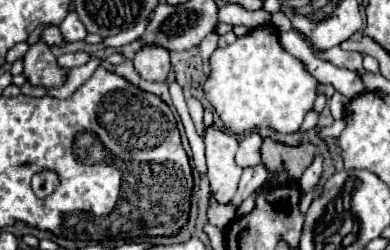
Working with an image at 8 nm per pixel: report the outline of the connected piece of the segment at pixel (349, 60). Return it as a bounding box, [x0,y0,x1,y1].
[301,34,363,72]

